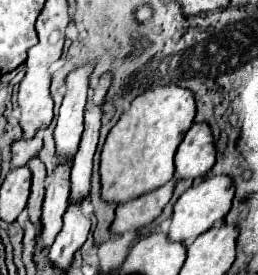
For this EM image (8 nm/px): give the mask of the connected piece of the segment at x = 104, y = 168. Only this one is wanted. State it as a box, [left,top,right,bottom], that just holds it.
[101,86,195,202]

